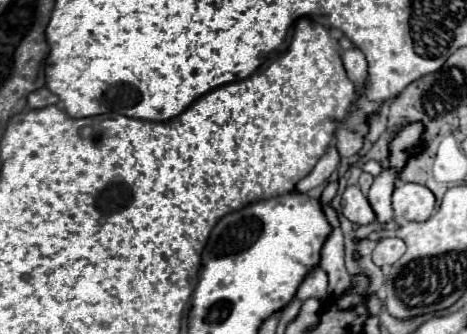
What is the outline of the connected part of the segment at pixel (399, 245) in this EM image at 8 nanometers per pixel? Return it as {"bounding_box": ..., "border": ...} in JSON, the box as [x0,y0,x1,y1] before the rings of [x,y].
{"bounding_box":[372,238,406,266],"border":[[[382,238],[372,254],[372,260],[382,266],[382,264],[394,264],[402,254],[406,252],[406,244],[400,238]]]}

